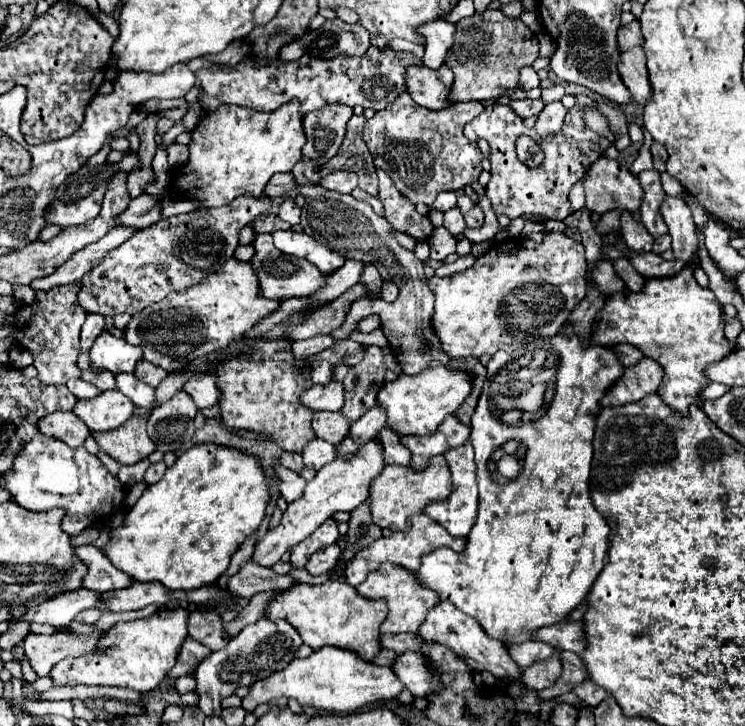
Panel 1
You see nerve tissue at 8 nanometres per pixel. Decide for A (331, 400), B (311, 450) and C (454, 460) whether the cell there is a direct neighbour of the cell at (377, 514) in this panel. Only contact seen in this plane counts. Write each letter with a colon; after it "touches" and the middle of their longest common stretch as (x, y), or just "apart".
A: apart
B: apart
C: touches (449, 482)

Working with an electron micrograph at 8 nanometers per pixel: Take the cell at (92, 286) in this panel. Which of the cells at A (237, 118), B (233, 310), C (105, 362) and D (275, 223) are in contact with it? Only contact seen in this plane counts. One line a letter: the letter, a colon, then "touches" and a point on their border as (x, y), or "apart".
A: touches (234, 199)
B: touches (184, 289)
C: apart
D: touches (259, 215)

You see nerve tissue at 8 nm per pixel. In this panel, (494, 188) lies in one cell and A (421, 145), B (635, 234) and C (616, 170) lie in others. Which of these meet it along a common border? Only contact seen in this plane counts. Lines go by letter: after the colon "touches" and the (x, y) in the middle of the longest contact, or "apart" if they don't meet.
A: touches (469, 121)
B: apart
C: touches (592, 164)

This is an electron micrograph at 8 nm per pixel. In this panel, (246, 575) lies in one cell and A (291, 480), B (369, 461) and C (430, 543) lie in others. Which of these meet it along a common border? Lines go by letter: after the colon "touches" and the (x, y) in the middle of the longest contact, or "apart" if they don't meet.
A: apart
B: touches (260, 565)
C: apart

